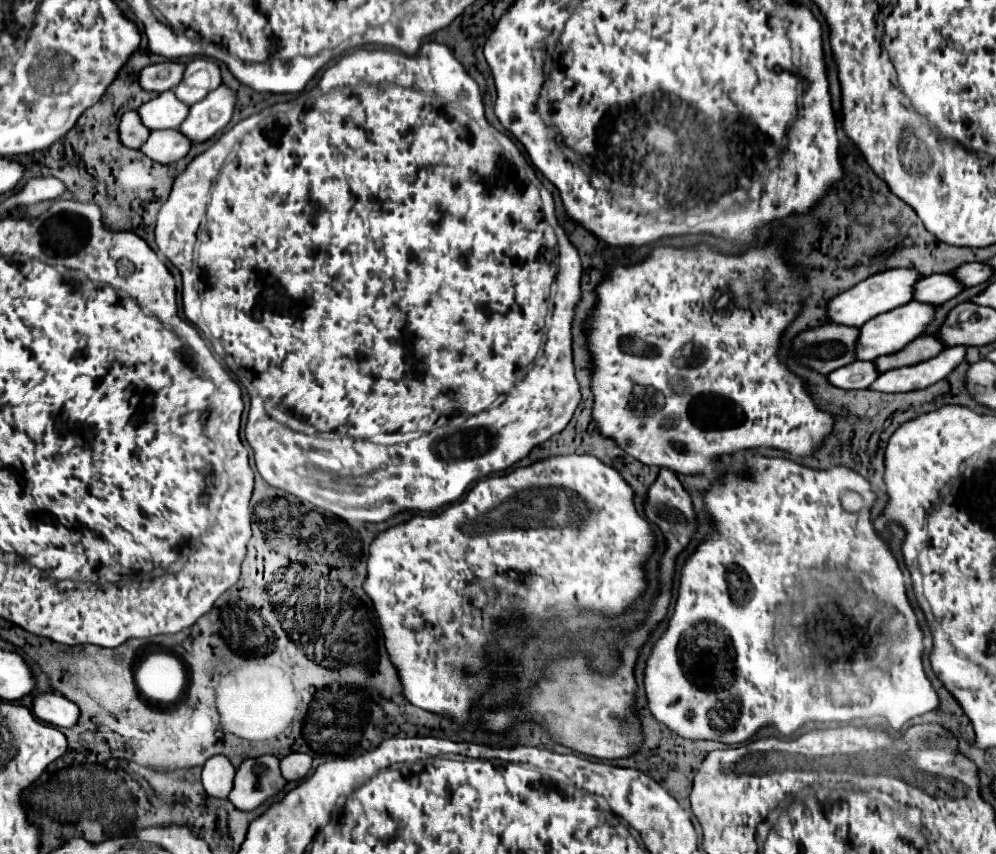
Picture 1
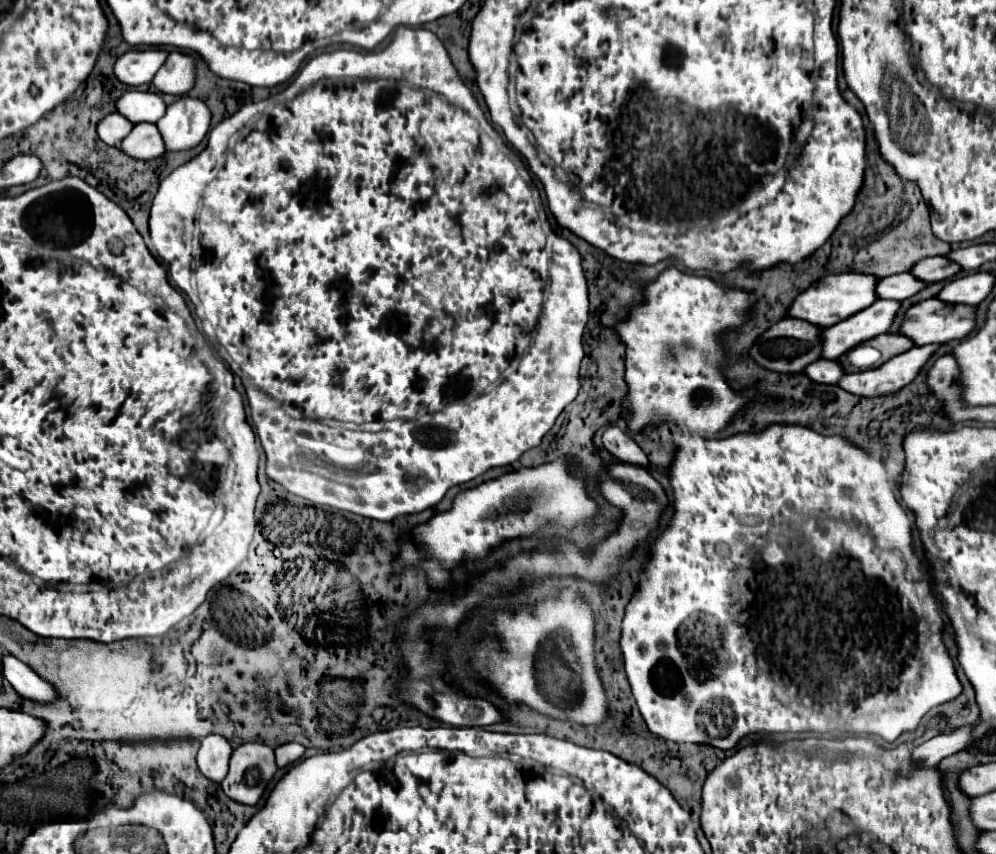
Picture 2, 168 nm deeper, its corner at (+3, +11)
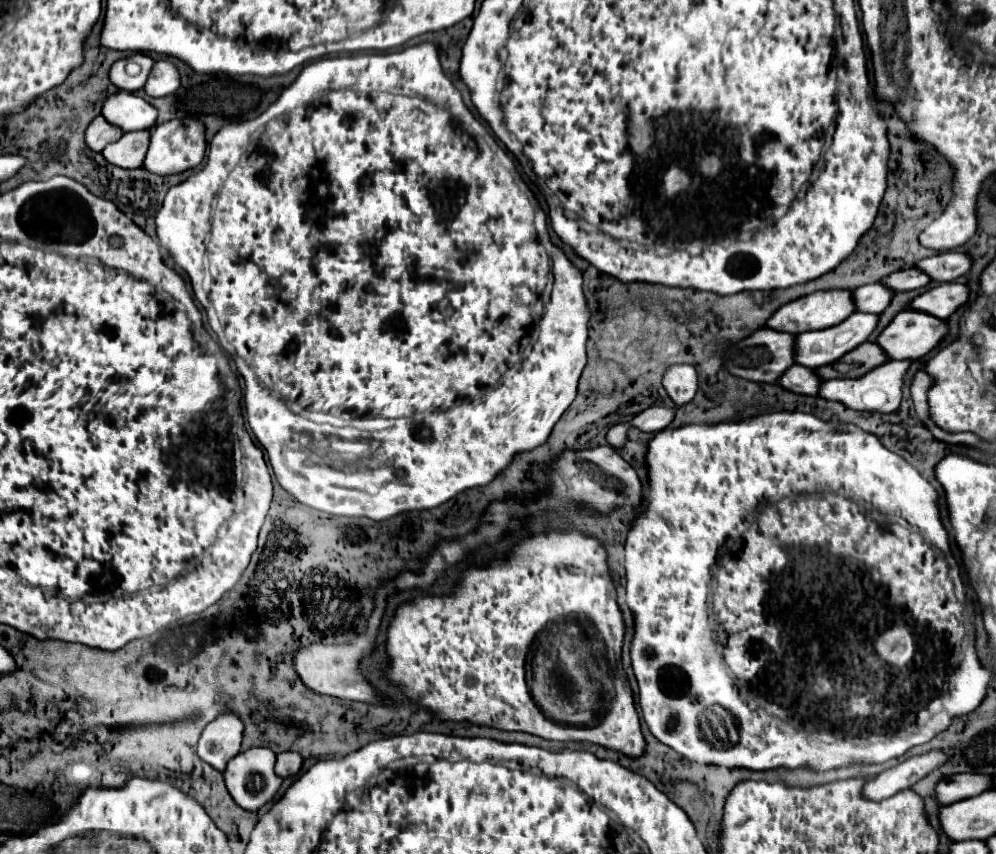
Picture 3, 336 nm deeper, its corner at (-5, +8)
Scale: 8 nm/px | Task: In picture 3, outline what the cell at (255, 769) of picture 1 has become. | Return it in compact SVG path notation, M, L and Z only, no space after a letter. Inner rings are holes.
M249 748L245 752L239 752L227 764L227 770L223 772L227 790L229 790L231 798L243 810L259 810L261 806L265 806L267 802L273 800L273 796L277 794L277 790L279 790L279 786L283 782L283 778L275 774L273 766L275 766L275 752L269 750L269 748Z

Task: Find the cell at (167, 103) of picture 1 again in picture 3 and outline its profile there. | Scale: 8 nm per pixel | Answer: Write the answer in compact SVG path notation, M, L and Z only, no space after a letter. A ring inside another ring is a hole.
M119 92L109 96L101 112L111 124L117 124L125 132L153 128L157 122L157 108L131 92Z

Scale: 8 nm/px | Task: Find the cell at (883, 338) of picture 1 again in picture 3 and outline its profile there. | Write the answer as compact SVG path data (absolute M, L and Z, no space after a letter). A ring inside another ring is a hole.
M855 312L853 316L849 316L847 320L843 320L837 326L819 330L819 332L803 332L797 336L797 354L795 360L797 364L809 366L809 368L821 368L827 364L833 364L835 360L843 358L847 352L851 352L853 348L857 348L859 344L863 344L877 328L879 324L879 314L869 314L869 312Z

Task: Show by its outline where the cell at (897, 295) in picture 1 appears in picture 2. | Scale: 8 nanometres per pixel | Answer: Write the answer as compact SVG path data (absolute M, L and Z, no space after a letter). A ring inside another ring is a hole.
M841 273L841 275L827 275L815 281L807 291L799 293L799 297L787 309L787 317L811 321L819 327L831 327L853 313L869 307L875 301L875 293L871 293L871 285L875 285L877 277L859 275L859 273Z

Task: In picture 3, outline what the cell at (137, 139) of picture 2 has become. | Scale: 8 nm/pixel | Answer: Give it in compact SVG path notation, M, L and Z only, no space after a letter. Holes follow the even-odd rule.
M135 130L135 132L125 132L121 140L109 144L103 150L103 156L121 168L141 168L143 166L143 156L147 154L151 142L151 132L149 130Z

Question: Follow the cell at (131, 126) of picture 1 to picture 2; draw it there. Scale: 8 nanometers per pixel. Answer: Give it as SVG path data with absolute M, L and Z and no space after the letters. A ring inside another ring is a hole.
M109 113L105 115L99 125L97 125L97 135L103 143L107 145L119 145L119 141L123 141L123 137L127 137L127 133L131 131L131 123L119 115L119 113Z

